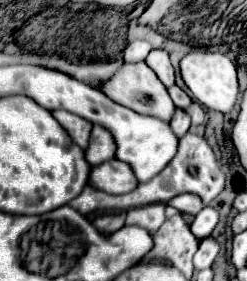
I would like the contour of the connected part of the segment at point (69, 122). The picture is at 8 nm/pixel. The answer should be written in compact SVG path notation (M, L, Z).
M52 111L52 115L60 121L60 125L68 131L68 135L82 147L86 149L90 145L90 131L92 131L92 123L70 113L70 111Z

